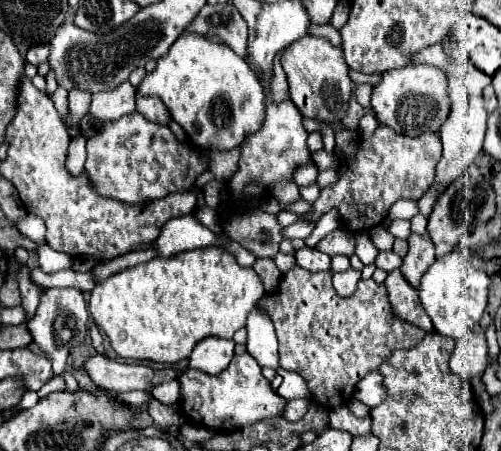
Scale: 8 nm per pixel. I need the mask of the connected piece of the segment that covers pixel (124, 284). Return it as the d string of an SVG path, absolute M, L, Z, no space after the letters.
M202 247L194 251L184 251L168 259L154 257L148 263L110 275L104 283L96 285L90 293L88 311L92 313L96 325L110 337L112 347L120 357L130 357L138 361L156 361L156 363L178 363L188 359L196 343L206 337L224 337L232 335L246 325L250 311L256 307L256 301L264 295L262 279L252 267L240 267L234 255L220 247Z

